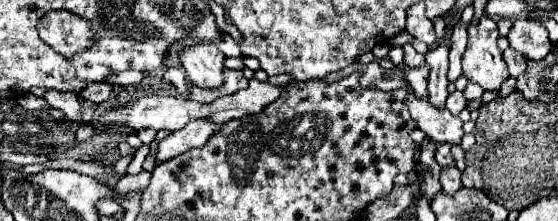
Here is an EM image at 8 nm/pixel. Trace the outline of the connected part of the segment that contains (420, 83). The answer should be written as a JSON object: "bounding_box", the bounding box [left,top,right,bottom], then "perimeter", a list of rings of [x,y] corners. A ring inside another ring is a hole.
{"bounding_box":[398,65,430,99],"perimeter":[[[398,65],[398,69],[404,73],[404,77],[408,79],[414,95],[420,99],[420,97],[426,97],[428,95],[428,73],[430,73],[430,67],[428,65],[420,65],[420,67],[408,67],[408,65]]]}

